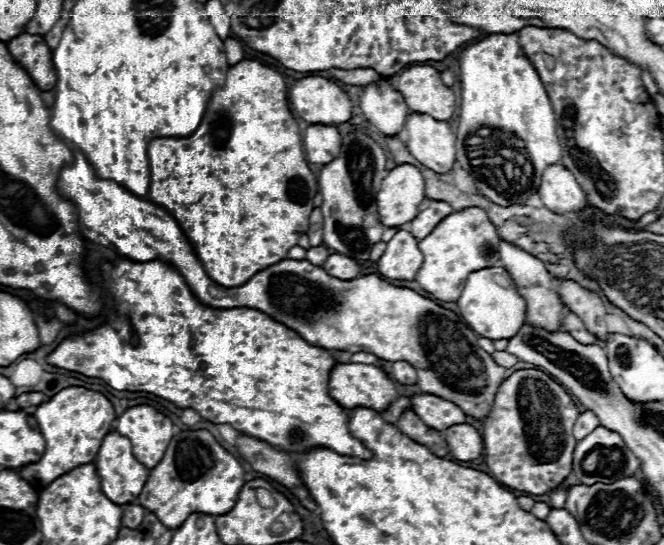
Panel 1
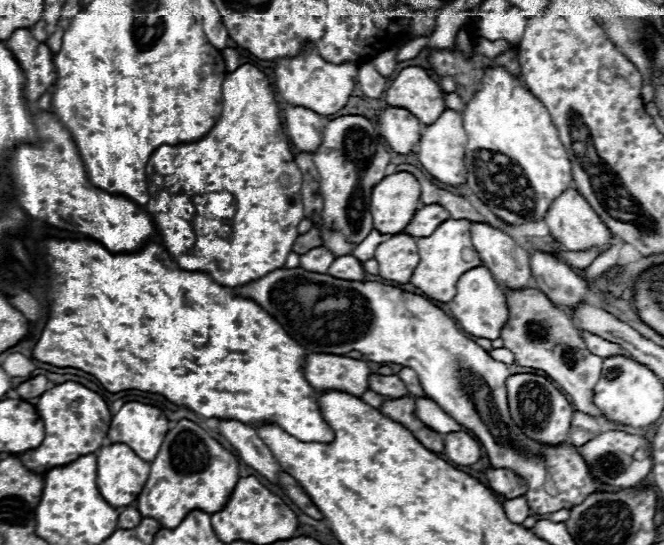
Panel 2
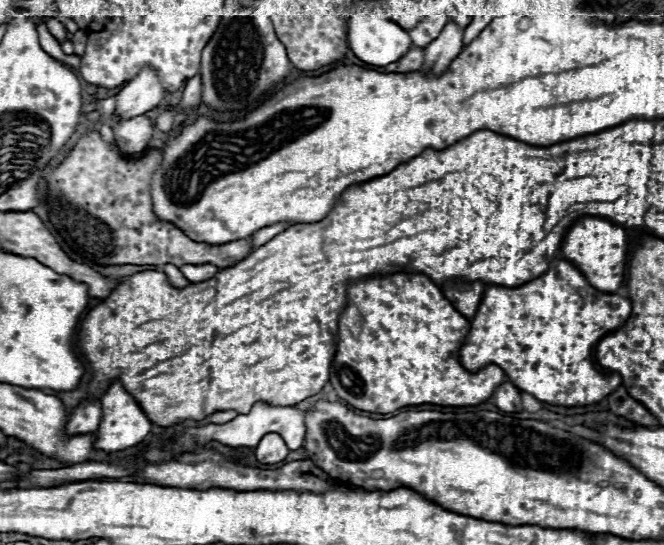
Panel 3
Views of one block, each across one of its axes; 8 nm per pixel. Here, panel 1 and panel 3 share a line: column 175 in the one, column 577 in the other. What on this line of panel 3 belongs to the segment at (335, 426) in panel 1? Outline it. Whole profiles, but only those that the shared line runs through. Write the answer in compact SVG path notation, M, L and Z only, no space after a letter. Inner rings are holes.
M554 258L554 262L550 262L550 270L526 286L486 286L486 294L478 306L478 314L470 320L470 332L462 342L458 356L462 366L470 372L488 366L490 362L498 364L514 386L542 402L562 406L594 404L612 394L622 384L620 376L614 376L612 372L598 366L594 354L596 344L602 336L620 328L630 316L630 310L632 306L628 298L594 290L572 262Z

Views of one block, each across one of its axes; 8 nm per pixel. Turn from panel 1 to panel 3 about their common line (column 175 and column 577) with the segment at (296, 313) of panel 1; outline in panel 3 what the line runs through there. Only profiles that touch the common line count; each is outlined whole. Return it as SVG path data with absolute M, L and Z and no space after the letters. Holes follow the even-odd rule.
M578 218L574 226L566 232L560 250L562 258L574 262L574 266L584 274L584 278L600 292L614 292L622 284L622 274L628 254L628 238L620 226L606 222L602 218Z

